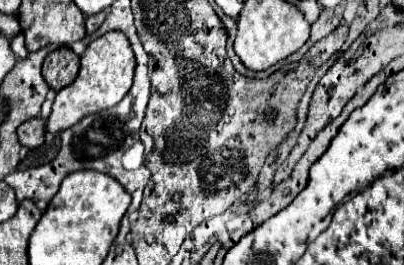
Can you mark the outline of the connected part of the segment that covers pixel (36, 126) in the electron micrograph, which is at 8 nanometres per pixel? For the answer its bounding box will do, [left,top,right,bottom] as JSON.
[18,118,46,148]

